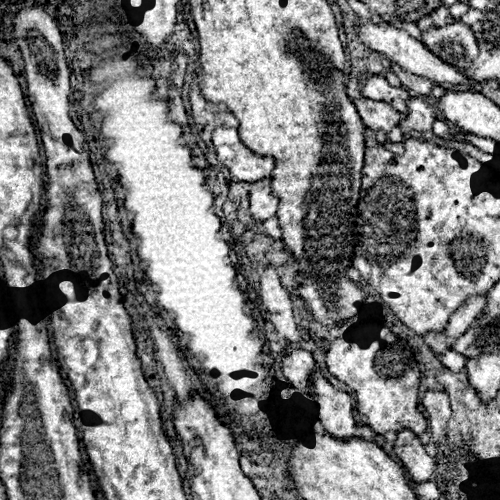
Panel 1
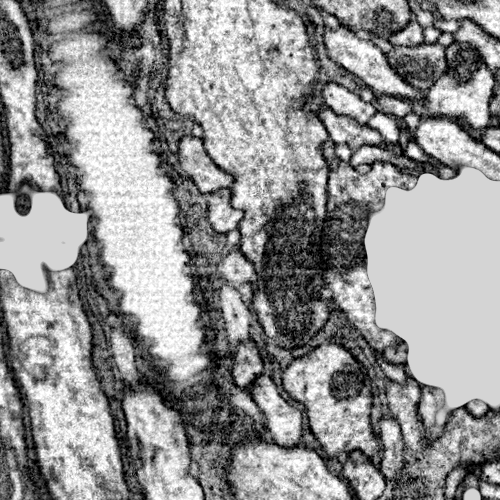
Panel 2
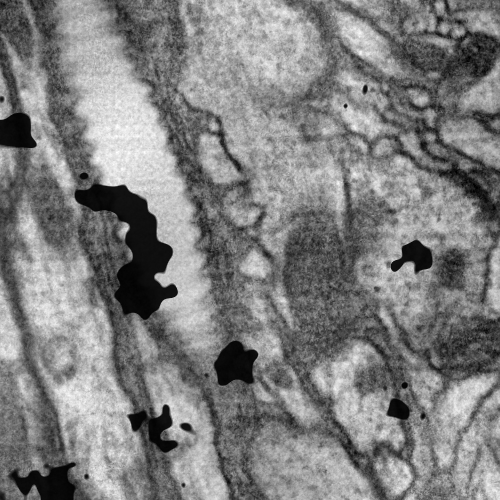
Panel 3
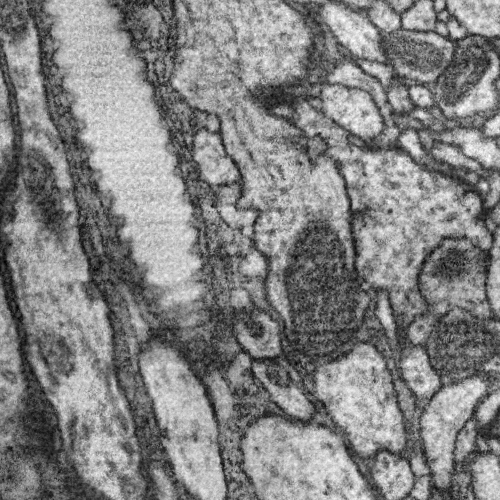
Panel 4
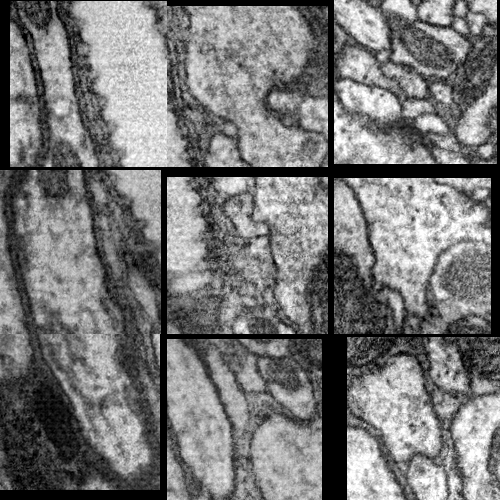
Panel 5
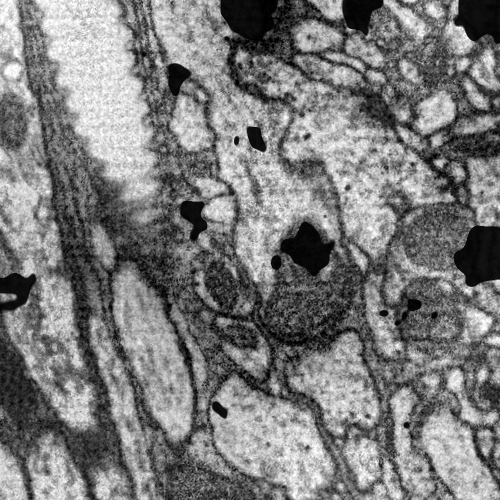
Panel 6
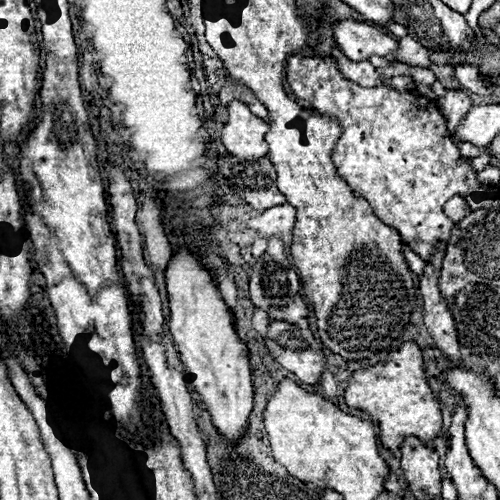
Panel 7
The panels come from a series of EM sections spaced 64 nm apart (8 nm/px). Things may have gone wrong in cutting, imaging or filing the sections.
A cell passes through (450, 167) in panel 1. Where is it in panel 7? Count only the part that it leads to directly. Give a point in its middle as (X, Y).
(397, 149)

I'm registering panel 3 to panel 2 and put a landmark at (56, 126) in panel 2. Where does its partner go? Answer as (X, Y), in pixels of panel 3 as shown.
(75, 127)

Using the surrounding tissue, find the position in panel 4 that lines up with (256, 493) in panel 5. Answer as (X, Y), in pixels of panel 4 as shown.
(244, 487)

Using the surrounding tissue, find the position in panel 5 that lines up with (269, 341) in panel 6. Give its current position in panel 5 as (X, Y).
(305, 374)

